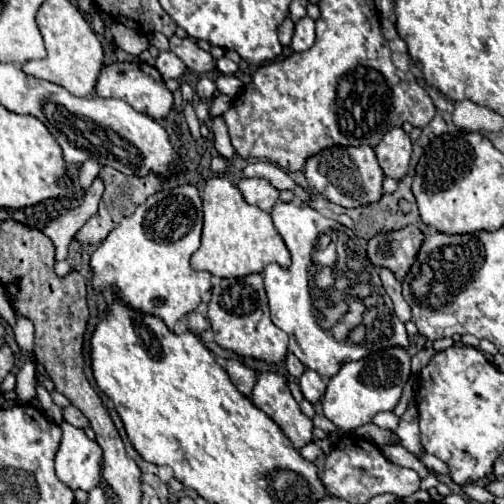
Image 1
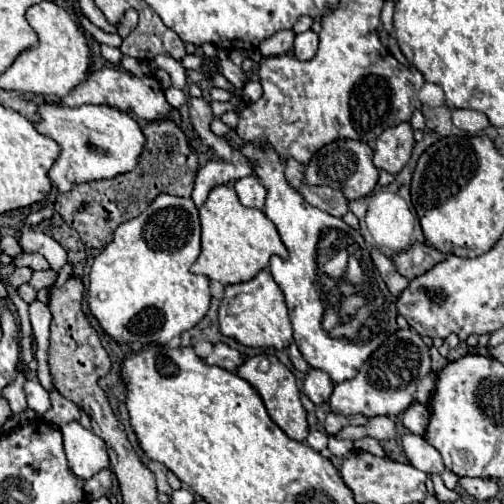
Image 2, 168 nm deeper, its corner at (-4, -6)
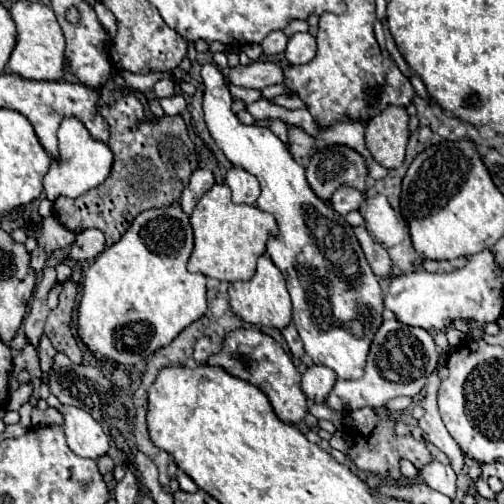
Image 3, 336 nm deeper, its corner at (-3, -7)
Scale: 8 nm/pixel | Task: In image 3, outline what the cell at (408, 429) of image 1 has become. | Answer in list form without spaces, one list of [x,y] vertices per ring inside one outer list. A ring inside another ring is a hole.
[[[434,461],[420,471],[420,477],[428,487],[448,495],[450,499],[456,497],[456,473],[450,465],[442,465],[442,463]]]

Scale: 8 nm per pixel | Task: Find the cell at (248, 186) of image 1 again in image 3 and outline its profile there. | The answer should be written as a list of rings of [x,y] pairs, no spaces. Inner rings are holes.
[[[232,167],[226,173],[226,185],[232,189],[232,201],[234,203],[246,203],[256,205],[256,199],[260,195],[260,185],[254,175],[240,167]]]

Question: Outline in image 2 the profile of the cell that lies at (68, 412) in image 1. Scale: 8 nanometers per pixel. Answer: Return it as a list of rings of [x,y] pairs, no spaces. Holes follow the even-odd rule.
[[[59,392],[51,394],[51,410],[45,414],[47,422],[51,422],[53,426],[61,426],[61,424],[79,420],[79,416],[81,416],[81,412],[73,402],[65,400]]]

